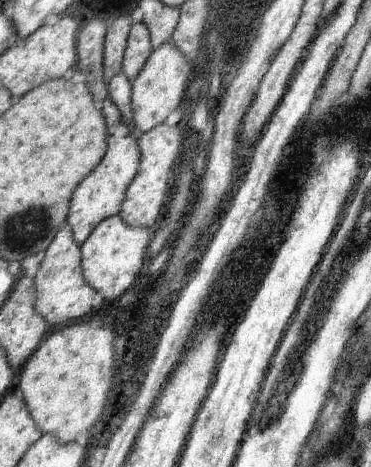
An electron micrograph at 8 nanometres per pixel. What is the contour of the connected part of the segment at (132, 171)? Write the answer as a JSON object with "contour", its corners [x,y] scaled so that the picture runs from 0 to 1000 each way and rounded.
{"contour":[[[294,210],[270,227],[291,259],[291,325],[267,358],[216,394],[194,420],[183,478],[210,525],[229,520],[280,471],[323,458],[329,437],[358,385],[377,368],[380,323],[364,291],[364,266],[334,261],[329,236]]]}

